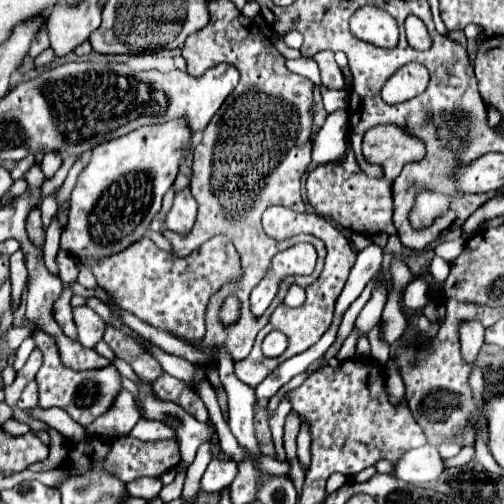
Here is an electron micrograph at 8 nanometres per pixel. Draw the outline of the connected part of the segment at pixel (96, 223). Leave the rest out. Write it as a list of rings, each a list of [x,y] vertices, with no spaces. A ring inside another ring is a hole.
[[[173,120],[167,124],[137,128],[121,138],[99,144],[93,150],[87,168],[79,176],[75,190],[71,192],[71,212],[69,212],[69,222],[61,234],[61,248],[75,254],[81,262],[85,262],[89,258],[95,260],[107,258],[111,254],[129,248],[133,242],[141,240],[149,230],[149,224],[155,218],[155,214],[161,210],[163,196],[179,172],[177,168],[189,148],[189,140],[191,134],[187,130],[185,120]]]

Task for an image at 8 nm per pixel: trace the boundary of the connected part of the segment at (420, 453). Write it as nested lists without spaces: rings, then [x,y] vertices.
[[[431,444],[417,448],[413,452],[407,452],[401,462],[397,462],[393,476],[409,482],[409,484],[425,484],[425,482],[433,482],[441,476],[441,472],[445,470],[443,458],[439,454],[439,450]]]

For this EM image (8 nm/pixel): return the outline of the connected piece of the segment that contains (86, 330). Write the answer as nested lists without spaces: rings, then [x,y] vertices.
[[[79,306],[73,308],[73,319],[79,332],[79,342],[85,348],[95,348],[99,340],[103,340],[103,328],[97,330],[101,320],[93,320],[93,310],[89,306]]]

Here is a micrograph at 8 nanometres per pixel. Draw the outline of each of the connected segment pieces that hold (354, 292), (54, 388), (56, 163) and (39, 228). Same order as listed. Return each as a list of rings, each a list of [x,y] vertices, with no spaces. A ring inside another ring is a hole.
[[[371,244],[357,254],[357,262],[337,300],[335,320],[339,320],[339,316],[349,308],[349,304],[363,292],[363,288],[369,284],[369,280],[381,270],[381,264],[383,264],[383,250],[377,244]]]
[[[57,362],[55,366],[43,366],[43,370],[39,370],[39,374],[35,376],[35,382],[39,388],[39,408],[43,410],[53,406],[63,408],[81,426],[89,426],[97,416],[101,416],[101,412],[107,412],[109,404],[113,404],[113,396],[117,396],[117,392],[121,390],[121,378],[115,366],[89,372],[75,372],[71,368],[63,368]],[[41,374],[53,374],[53,376],[41,376]]]
[[[55,150],[45,154],[45,158],[41,160],[41,168],[43,168],[43,172],[45,172],[47,178],[53,178],[53,176],[55,176],[55,172],[57,172],[59,166],[61,166],[61,160],[63,160],[63,156],[61,156],[59,152],[55,152]]]
[[[33,210],[29,214],[27,234],[29,234],[29,238],[31,238],[33,244],[37,244],[39,248],[43,248],[43,244],[45,244],[45,230],[43,230],[43,222],[41,222],[41,212],[39,210]]]

